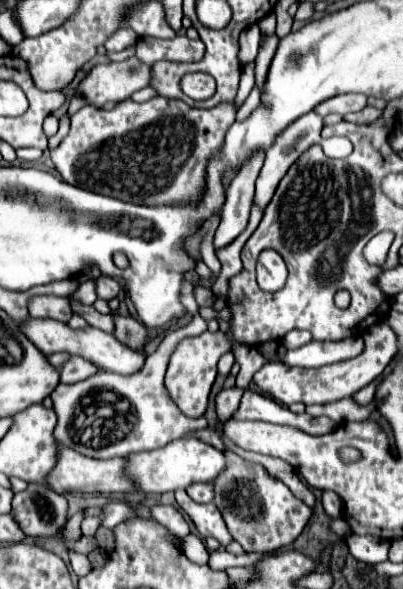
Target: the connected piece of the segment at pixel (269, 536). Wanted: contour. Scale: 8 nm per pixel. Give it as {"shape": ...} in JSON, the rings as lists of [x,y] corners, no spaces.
{"shape":[[[226,450],[224,456],[226,468],[212,482],[212,502],[220,510],[234,540],[240,542],[246,552],[276,552],[292,544],[308,524],[312,510],[298,500],[282,480],[272,478],[262,464],[246,462],[232,450]]]}

